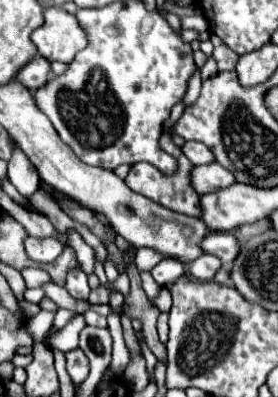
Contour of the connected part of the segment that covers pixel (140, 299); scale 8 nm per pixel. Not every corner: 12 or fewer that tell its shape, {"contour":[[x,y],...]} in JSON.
{"contour":[[128,267],[130,291],[122,313],[142,323],[150,351],[166,361],[166,347],[158,341],[160,311],[146,297],[140,273]]}

